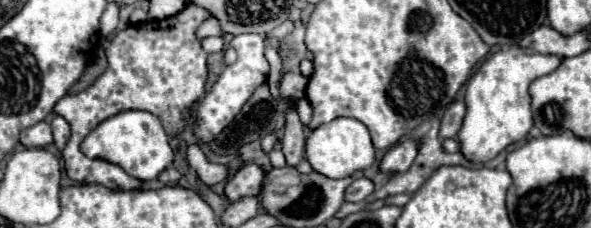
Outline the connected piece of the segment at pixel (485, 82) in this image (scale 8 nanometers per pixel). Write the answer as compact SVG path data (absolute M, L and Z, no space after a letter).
M508 48L506 52L500 50L486 58L476 74L470 76L464 94L466 116L456 140L460 142L460 152L466 160L474 164L488 162L496 158L506 146L526 138L528 130L532 128L528 86L532 80L556 70L558 64L558 56L526 54L522 48Z

